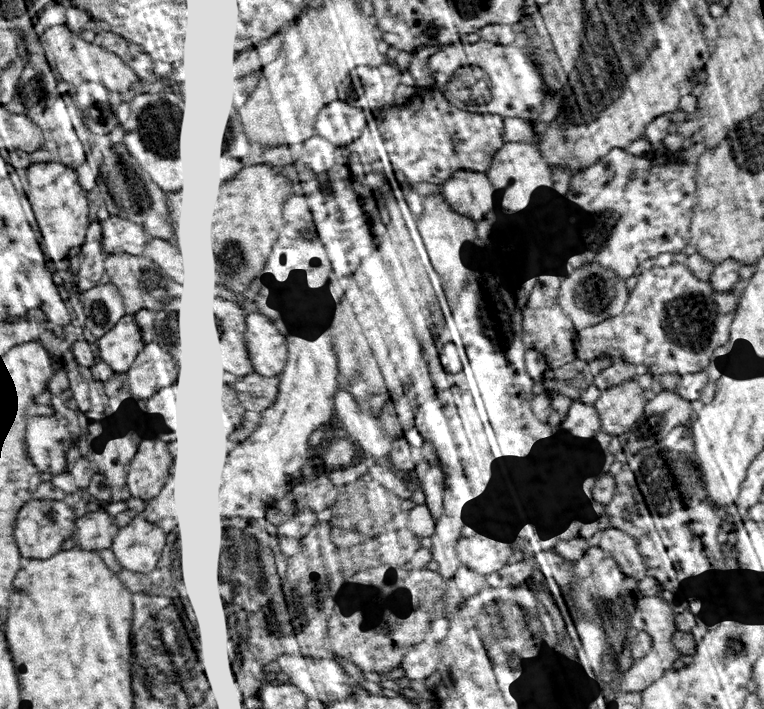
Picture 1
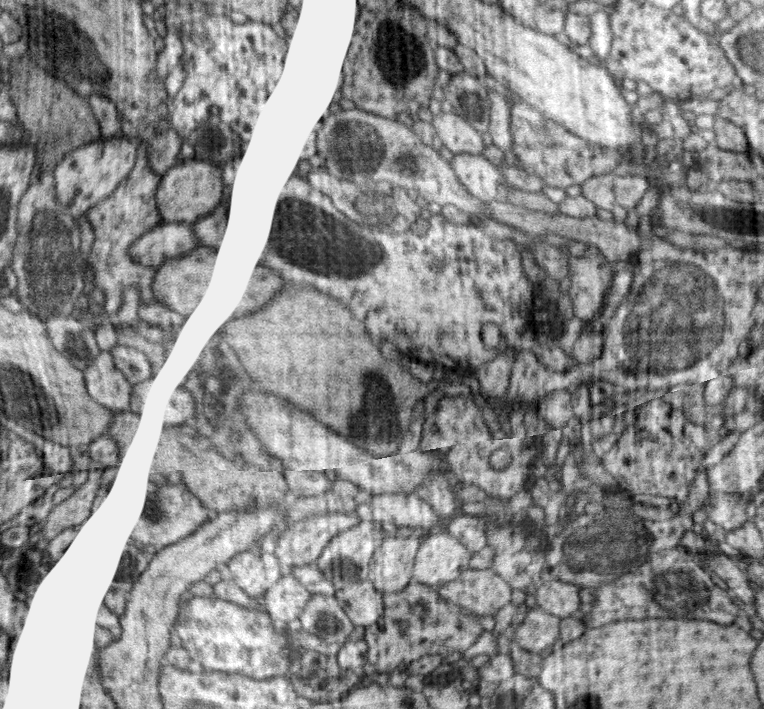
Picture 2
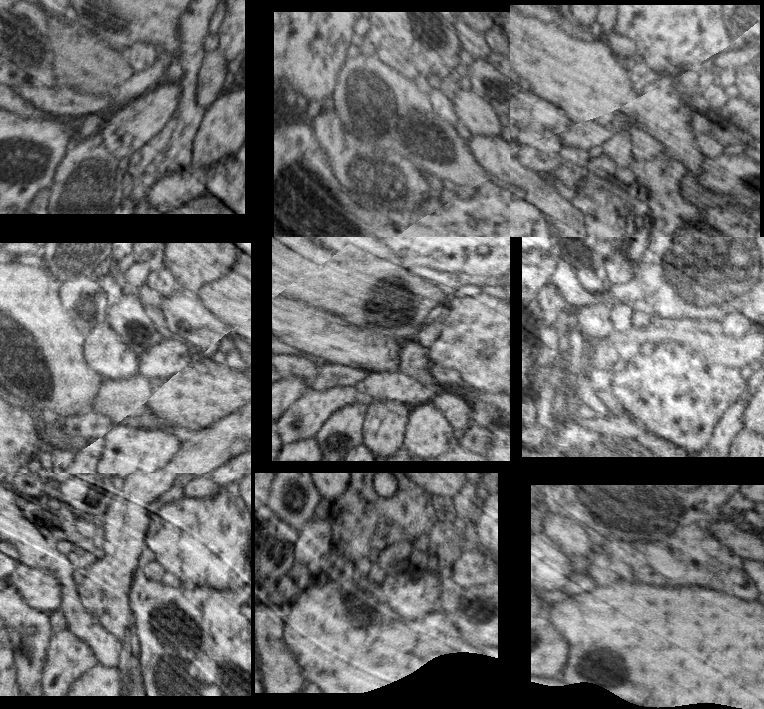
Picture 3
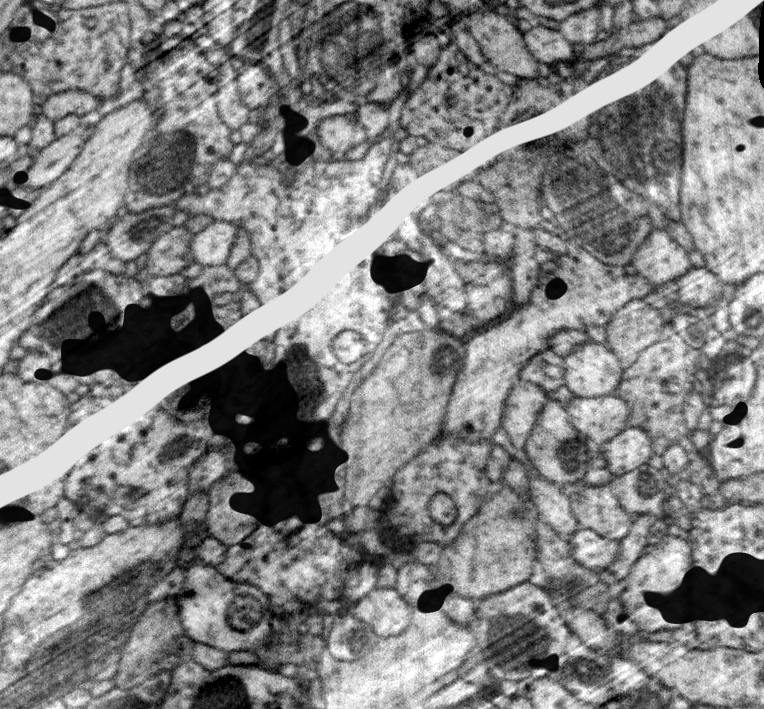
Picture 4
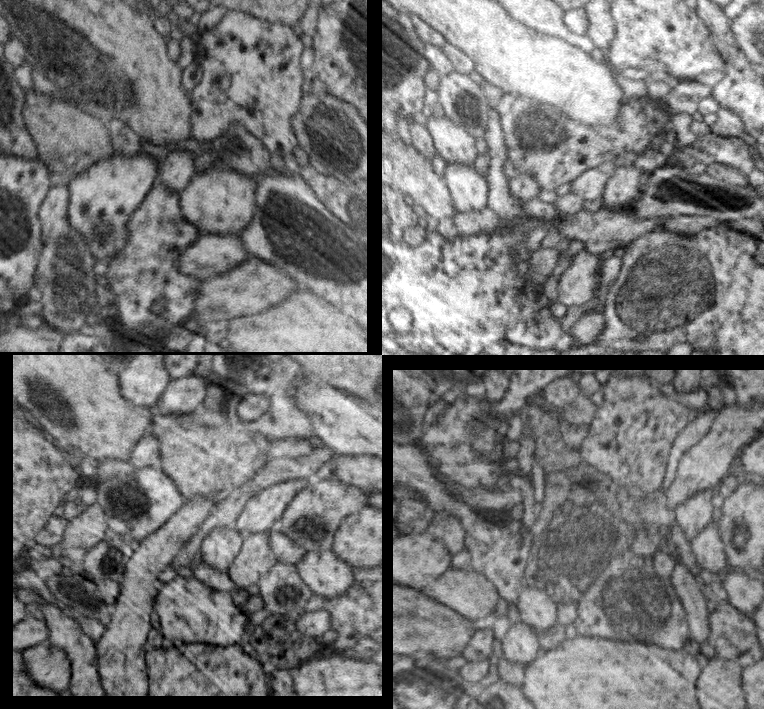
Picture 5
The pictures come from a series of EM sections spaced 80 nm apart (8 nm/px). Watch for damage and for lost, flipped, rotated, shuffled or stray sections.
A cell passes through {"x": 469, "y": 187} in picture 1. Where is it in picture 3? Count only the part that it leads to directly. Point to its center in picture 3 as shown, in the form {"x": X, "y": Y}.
{"x": 169, "y": 193}

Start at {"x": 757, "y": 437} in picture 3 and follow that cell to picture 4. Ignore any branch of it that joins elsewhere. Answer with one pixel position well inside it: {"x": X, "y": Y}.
{"x": 547, "y": 46}

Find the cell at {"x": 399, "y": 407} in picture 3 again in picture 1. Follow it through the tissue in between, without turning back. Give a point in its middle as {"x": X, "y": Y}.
{"x": 153, "y": 369}

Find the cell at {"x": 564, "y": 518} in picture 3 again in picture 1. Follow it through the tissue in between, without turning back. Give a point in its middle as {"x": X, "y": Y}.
{"x": 137, "y": 547}

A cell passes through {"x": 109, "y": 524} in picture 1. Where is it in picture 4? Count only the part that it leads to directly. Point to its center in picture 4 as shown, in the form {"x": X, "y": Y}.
{"x": 699, "y": 287}

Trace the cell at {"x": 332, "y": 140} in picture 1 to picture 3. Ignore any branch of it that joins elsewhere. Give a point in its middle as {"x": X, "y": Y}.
{"x": 107, "y": 352}

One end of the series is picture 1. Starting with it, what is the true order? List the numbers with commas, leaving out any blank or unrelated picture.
1, 4, 5, 2, 3

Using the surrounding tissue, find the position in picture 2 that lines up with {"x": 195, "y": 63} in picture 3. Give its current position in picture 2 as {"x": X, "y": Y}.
{"x": 151, "y": 122}

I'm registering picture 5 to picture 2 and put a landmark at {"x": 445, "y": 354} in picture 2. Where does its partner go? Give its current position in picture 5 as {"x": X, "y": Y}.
{"x": 438, "y": 348}

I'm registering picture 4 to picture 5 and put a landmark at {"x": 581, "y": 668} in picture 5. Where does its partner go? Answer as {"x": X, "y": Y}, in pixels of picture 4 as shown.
{"x": 711, "y": 214}

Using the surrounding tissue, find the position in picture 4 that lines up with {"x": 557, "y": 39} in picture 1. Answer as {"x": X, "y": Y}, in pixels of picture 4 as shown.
{"x": 154, "y": 633}

